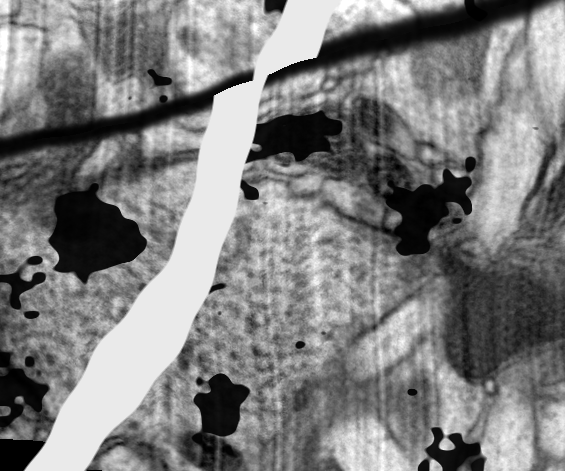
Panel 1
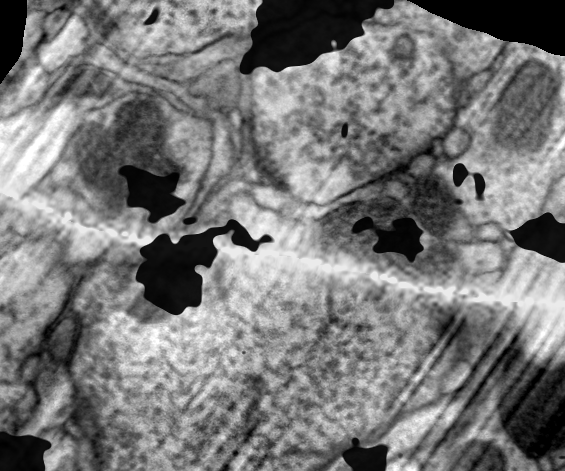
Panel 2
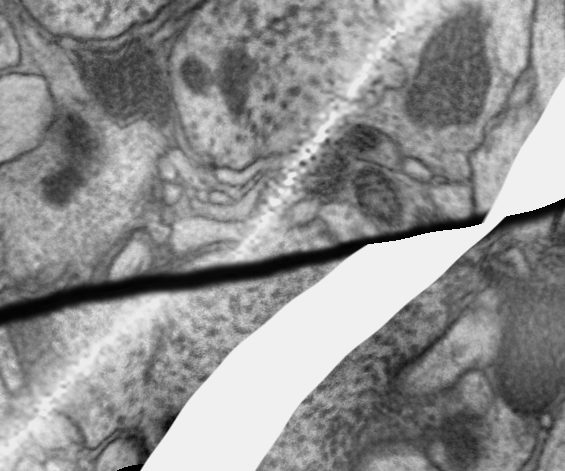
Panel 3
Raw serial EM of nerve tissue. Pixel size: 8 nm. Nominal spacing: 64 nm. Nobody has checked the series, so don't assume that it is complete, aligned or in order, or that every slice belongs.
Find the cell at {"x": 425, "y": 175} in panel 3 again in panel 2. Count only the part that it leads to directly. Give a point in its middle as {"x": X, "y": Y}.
{"x": 487, "y": 233}

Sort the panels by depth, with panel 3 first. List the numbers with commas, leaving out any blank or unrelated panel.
3, 1, 2

